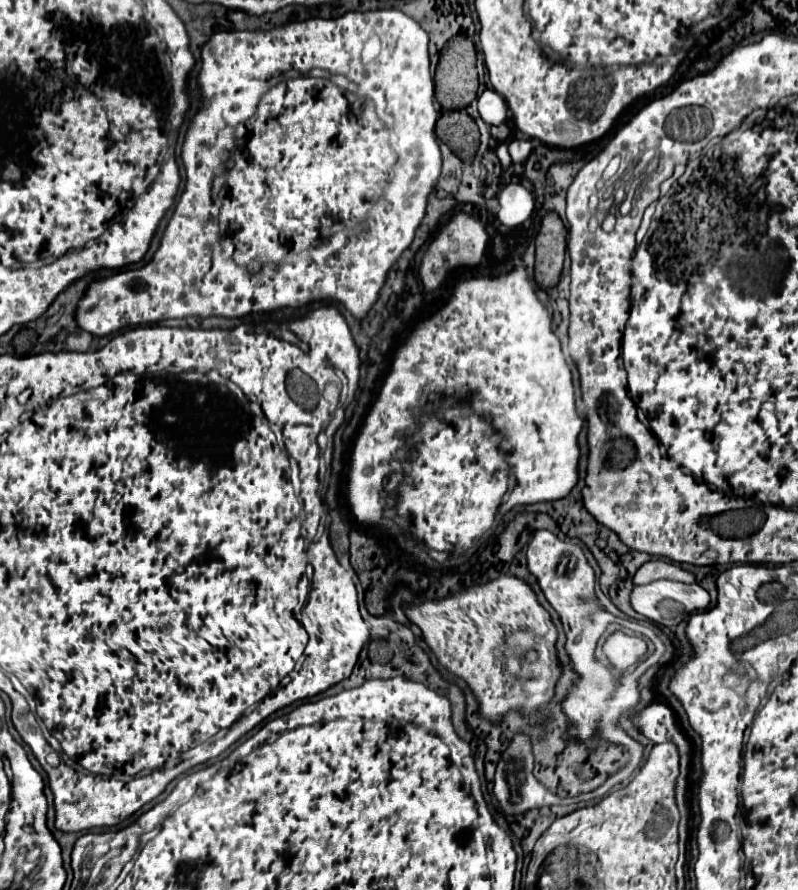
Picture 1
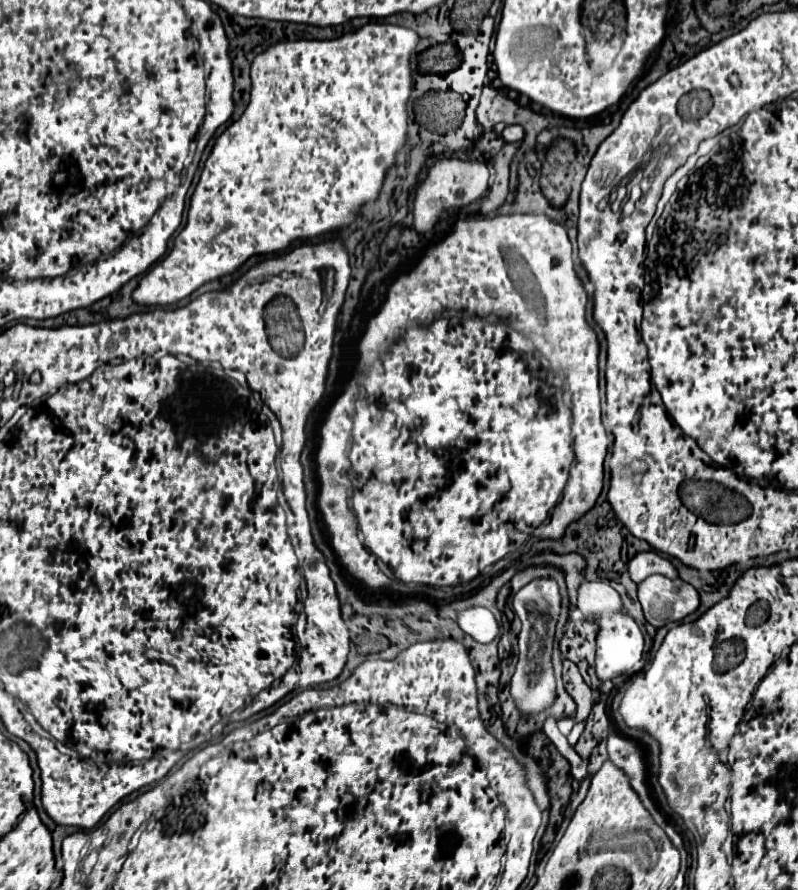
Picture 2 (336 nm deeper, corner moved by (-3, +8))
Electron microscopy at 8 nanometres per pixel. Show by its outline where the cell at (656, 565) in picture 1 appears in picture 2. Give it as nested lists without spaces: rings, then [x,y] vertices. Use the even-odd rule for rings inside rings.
[[[646,551],[646,553],[638,553],[630,563],[628,563],[628,571],[630,571],[630,577],[634,583],[640,583],[644,581],[646,577],[654,575],[654,573],[660,573],[664,577],[670,577],[670,579],[676,579],[678,577],[678,571],[676,567],[662,555],[654,553],[654,551]]]

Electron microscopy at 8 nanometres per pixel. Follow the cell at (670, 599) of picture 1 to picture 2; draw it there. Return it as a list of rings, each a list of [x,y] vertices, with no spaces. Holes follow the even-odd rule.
[[[650,575],[644,579],[638,585],[638,599],[642,603],[644,617],[652,627],[682,621],[700,605],[698,591],[690,583],[662,575]]]

